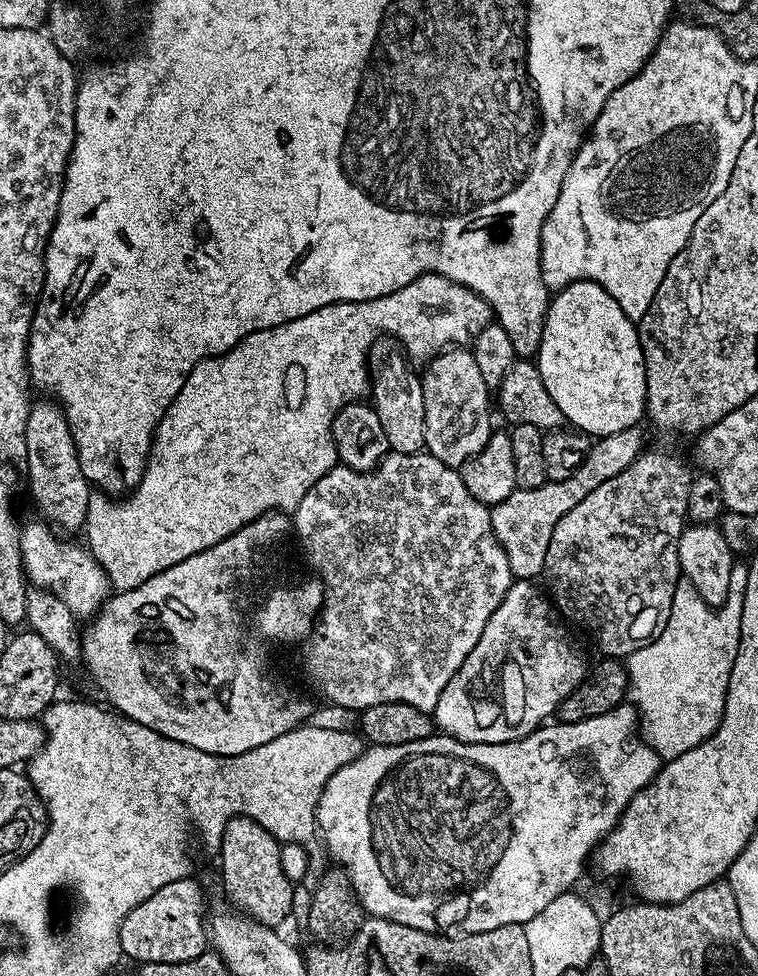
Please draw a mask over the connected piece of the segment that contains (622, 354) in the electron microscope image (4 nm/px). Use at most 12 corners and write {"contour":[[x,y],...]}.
{"contour":[[595,280],[551,297],[534,363],[573,429],[645,419],[640,333]]}

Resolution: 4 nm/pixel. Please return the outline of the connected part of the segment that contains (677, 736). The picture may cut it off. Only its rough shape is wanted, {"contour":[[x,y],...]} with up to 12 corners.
{"contour":[[672,608],[627,657],[657,757],[719,728],[740,636],[692,636]]}

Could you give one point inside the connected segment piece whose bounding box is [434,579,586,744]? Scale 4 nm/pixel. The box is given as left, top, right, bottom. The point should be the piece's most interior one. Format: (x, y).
(507, 687)

